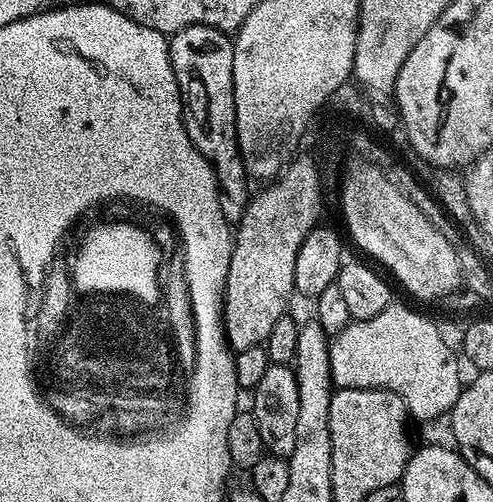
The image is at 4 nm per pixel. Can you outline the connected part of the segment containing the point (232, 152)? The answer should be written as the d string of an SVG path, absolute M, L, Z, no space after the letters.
M188 26L169 38L168 52L175 79L184 94L184 123L188 136L216 175L222 215L230 225L239 224L252 193L248 191L250 176L238 149L233 40L227 32L210 26Z

